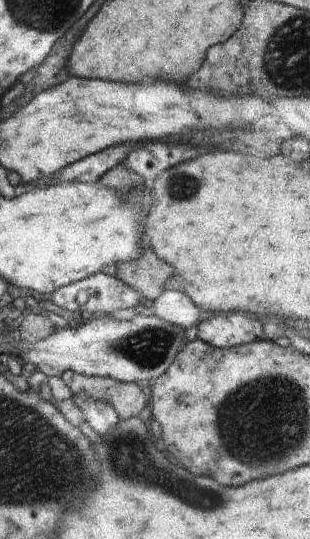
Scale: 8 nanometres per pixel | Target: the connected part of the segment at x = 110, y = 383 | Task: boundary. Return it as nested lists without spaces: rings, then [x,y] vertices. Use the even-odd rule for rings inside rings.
[[[75,371],[63,376],[73,395],[87,393],[95,398],[112,402],[123,419],[138,417],[147,406],[147,396],[136,383],[126,383],[109,377],[88,377]]]

